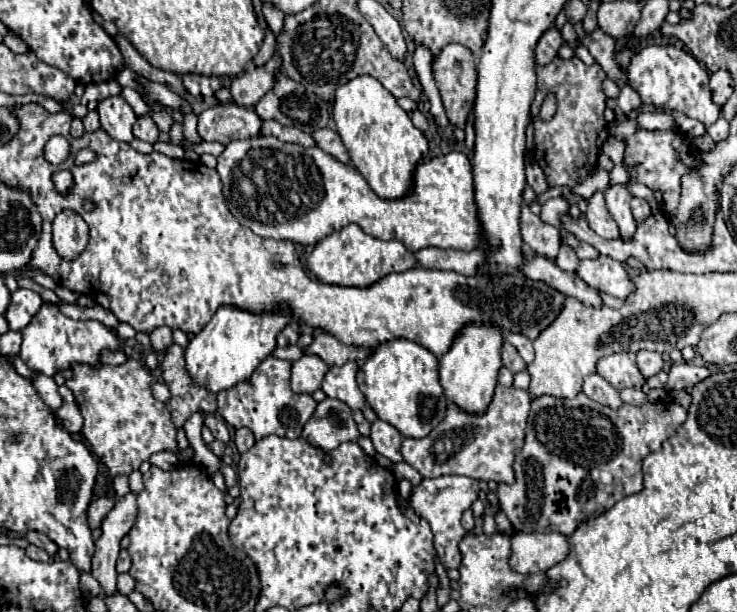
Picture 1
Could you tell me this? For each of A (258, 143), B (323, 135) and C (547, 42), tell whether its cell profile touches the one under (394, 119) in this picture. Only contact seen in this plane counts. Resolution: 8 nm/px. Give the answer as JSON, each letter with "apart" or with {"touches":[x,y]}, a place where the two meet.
{"A":{"touches":[375,192]},"B":{"touches":[342,142]},"C":"apart"}

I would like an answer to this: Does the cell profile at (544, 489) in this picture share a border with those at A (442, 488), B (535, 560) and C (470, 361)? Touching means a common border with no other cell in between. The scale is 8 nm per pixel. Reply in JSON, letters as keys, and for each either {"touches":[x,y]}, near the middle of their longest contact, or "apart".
{"A":"apart","B":{"touches":[543,532]},"C":"apart"}

